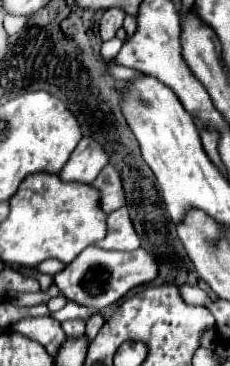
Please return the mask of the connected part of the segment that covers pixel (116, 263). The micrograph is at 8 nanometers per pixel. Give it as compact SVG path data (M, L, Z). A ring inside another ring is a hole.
M97 246L85 248L75 262L71 262L63 272L53 278L57 282L59 290L63 296L69 300L83 304L83 306L93 306L93 308L107 308L121 300L129 290L149 284L159 276L159 264L147 250L137 248L133 252L111 252L111 250L101 250Z

